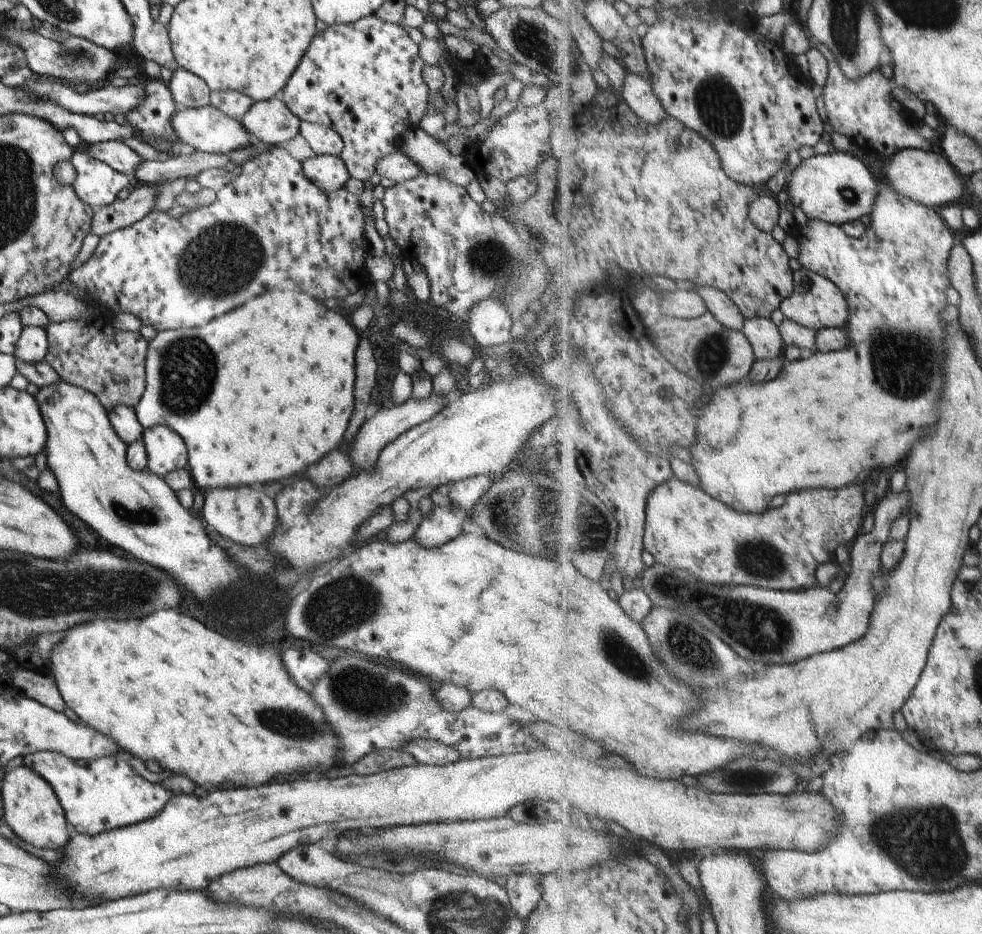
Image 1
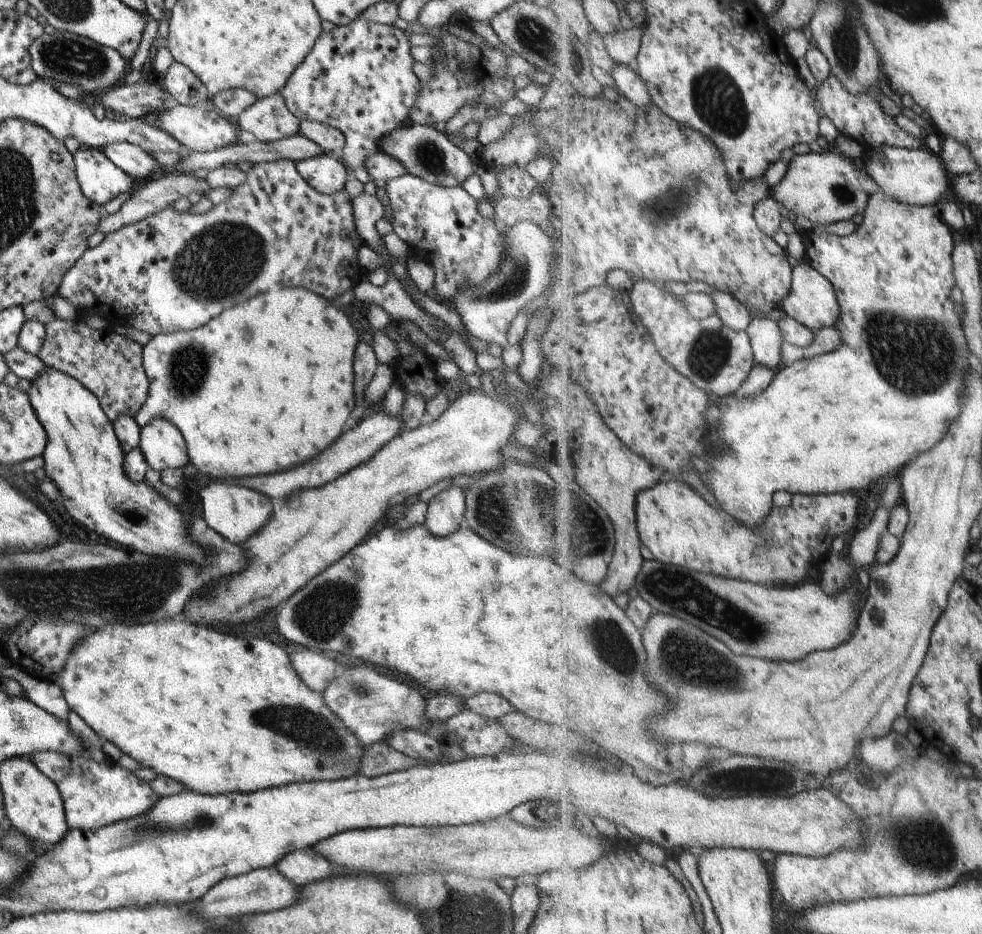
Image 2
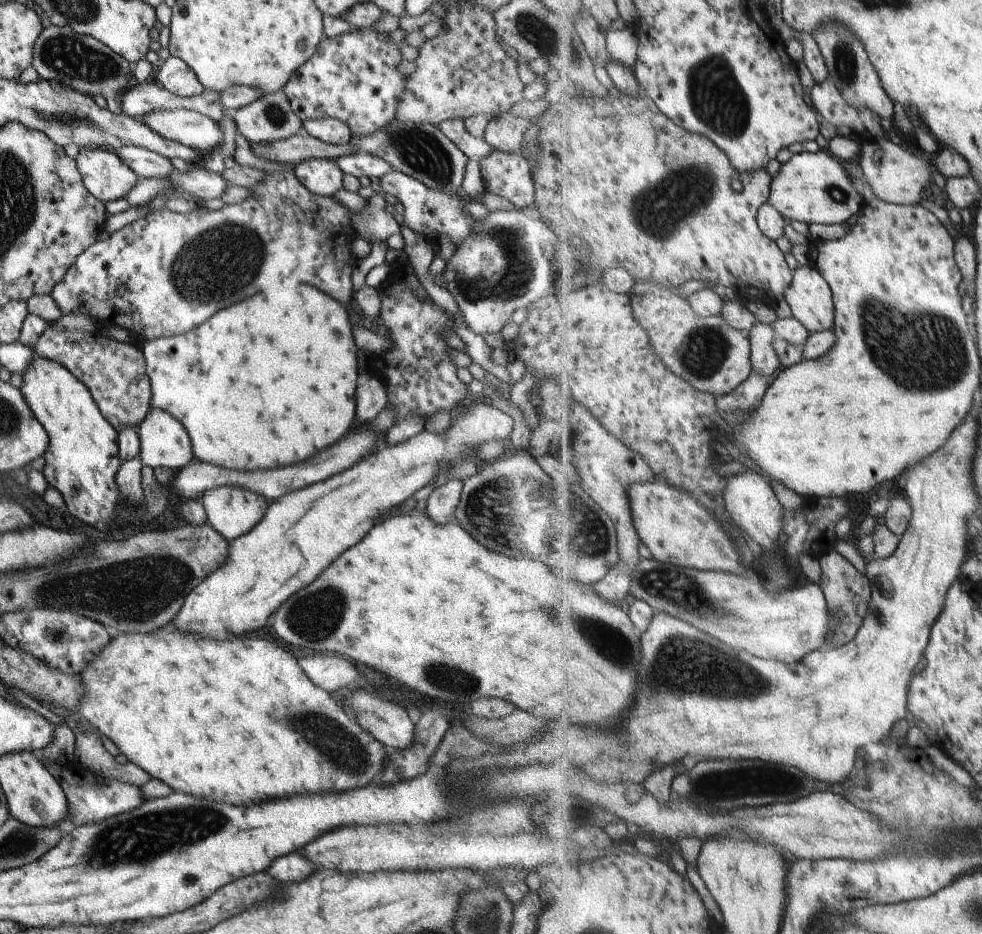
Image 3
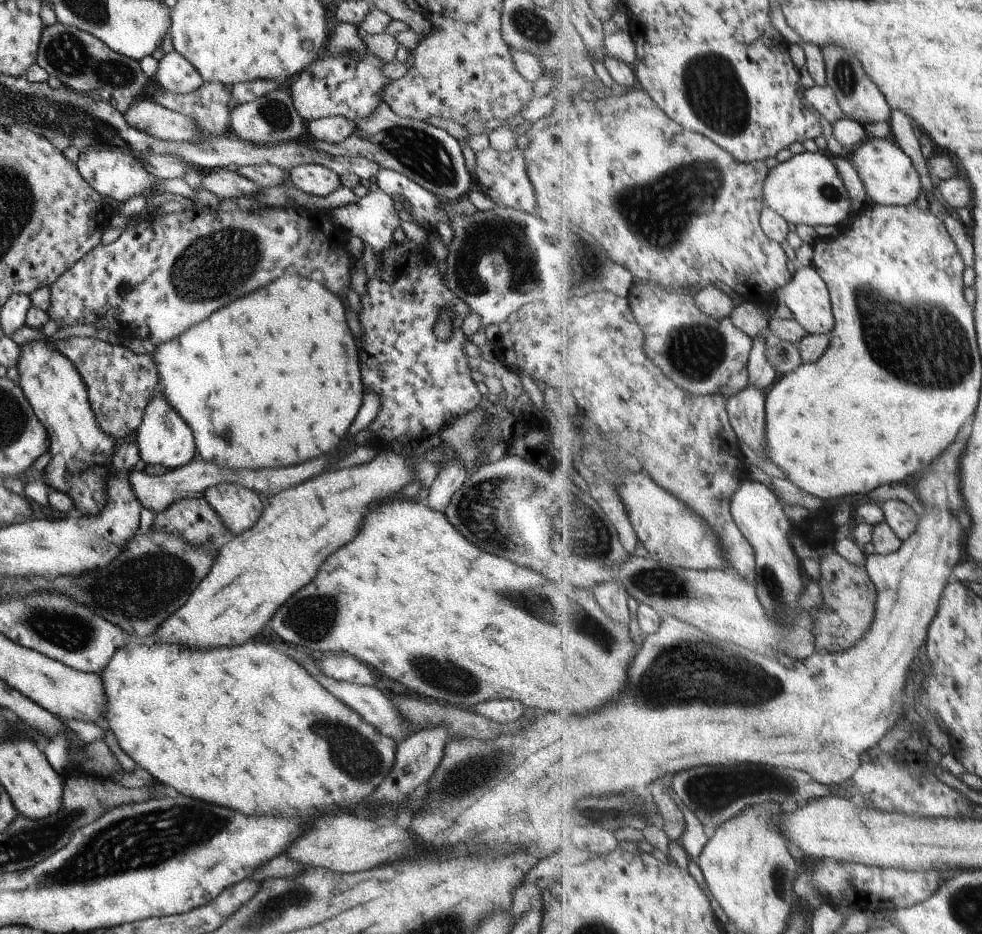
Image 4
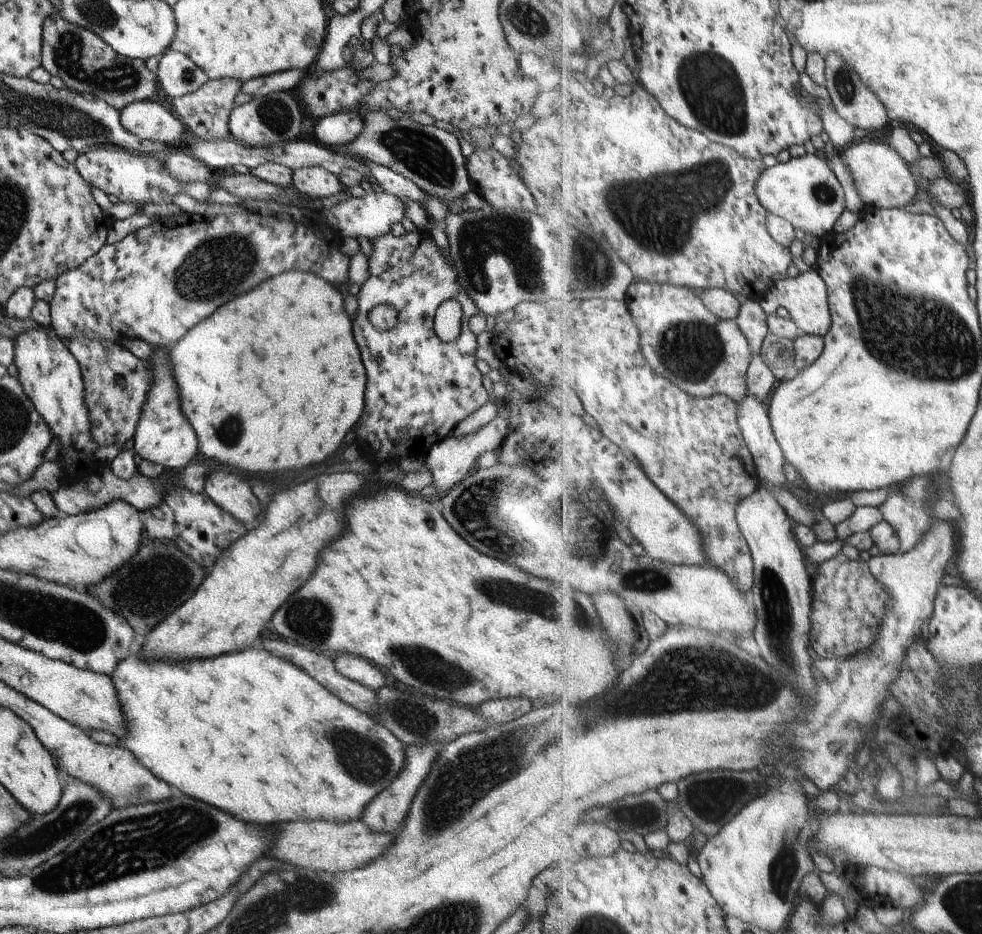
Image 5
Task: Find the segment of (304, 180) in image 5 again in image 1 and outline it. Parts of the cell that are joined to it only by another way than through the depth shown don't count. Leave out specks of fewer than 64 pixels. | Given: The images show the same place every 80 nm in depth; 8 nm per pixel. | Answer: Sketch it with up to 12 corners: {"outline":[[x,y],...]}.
{"outline":[[338,156],[300,163],[305,178],[325,192],[350,177]]}

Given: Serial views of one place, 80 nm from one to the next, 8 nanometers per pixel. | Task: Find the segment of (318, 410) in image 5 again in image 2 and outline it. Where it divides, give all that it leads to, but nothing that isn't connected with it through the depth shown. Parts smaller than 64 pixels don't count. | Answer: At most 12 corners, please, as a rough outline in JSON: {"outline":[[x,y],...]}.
{"outline":[[257,294],[142,346],[197,476],[303,464],[353,410],[357,334]]}

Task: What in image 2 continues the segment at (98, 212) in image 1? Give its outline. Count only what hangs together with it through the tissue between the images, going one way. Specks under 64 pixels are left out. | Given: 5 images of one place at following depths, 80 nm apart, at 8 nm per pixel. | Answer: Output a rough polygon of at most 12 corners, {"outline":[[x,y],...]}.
{"outline":[[167,171],[139,182],[137,192],[96,230],[115,229],[170,206],[191,192],[211,190],[204,178]]}

